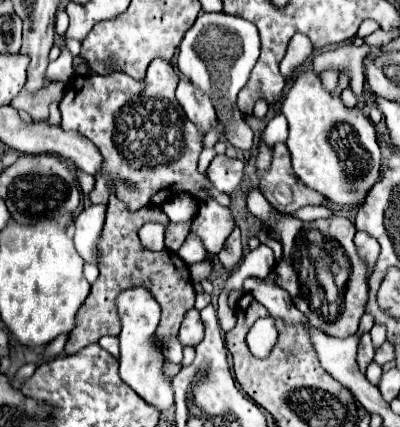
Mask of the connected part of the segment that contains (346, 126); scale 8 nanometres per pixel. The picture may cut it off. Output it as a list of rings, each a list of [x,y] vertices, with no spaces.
[[[310,68],[300,72],[286,92],[282,100],[282,114],[288,120],[290,136],[288,136],[288,150],[292,154],[292,168],[296,176],[308,184],[310,188],[318,190],[324,198],[338,206],[360,206],[366,200],[370,188],[380,180],[380,146],[376,142],[374,124],[358,110],[346,108],[340,98],[330,96],[320,84],[320,76],[314,74]]]

